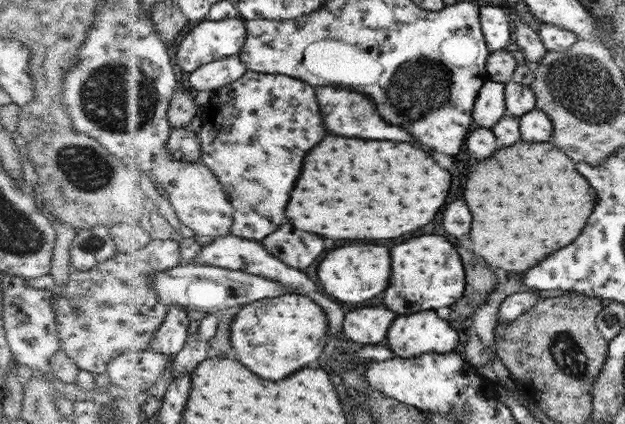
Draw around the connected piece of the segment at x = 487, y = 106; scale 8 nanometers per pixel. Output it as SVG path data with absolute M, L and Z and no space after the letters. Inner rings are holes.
M488 80L479 91L475 105L477 127L491 129L504 115L504 83Z

